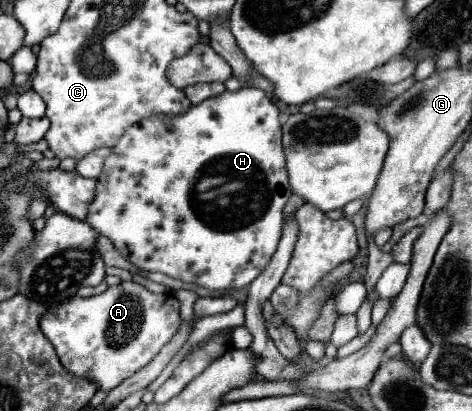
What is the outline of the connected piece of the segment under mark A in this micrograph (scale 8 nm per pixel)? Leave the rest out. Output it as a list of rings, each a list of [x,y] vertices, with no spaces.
[[[124,280],[98,296],[74,296],[48,308],[40,318],[40,330],[52,342],[64,368],[94,380],[100,390],[112,390],[144,368],[176,334],[180,322],[180,300],[174,294],[154,294],[132,280]]]

